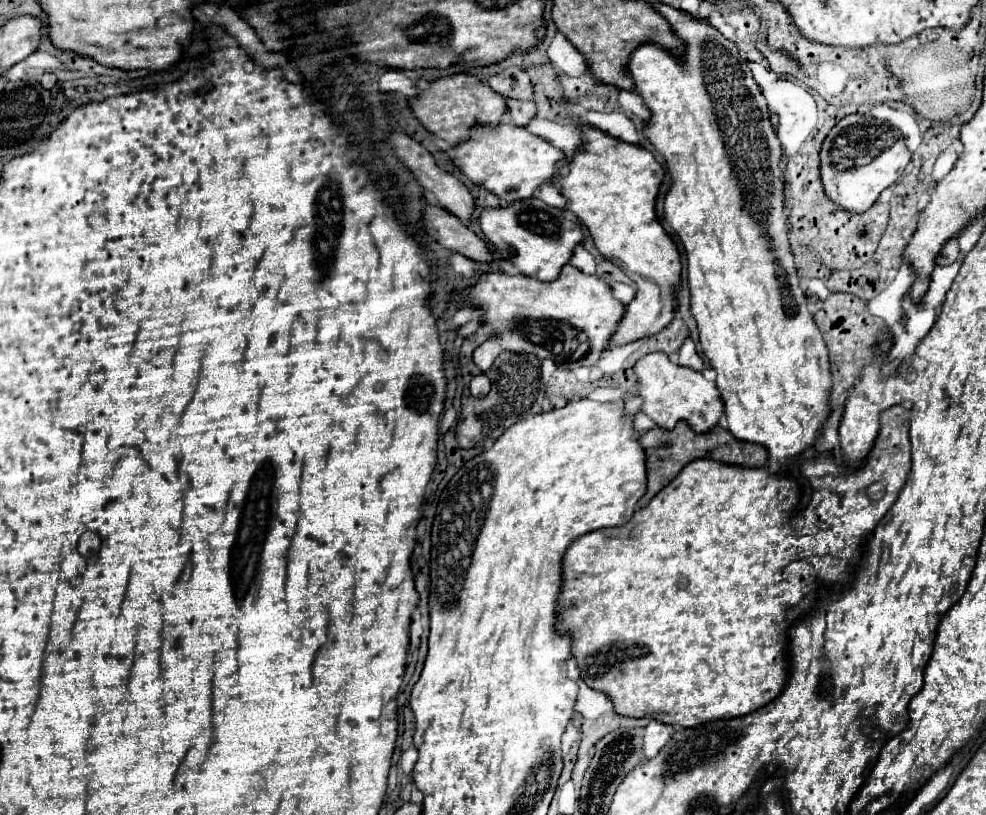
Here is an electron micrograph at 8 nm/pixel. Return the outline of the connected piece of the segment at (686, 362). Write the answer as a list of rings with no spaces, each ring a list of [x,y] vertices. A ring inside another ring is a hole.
[[[688,338],[688,340],[682,344],[682,348],[680,348],[680,352],[678,352],[678,364],[680,364],[680,366],[688,366],[688,368],[694,368],[694,370],[702,370],[702,368],[704,368],[704,360],[698,356],[692,338]]]

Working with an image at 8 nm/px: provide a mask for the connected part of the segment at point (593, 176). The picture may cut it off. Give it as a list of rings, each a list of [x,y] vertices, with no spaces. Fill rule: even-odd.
[[[582,126],[582,130],[584,130],[584,136],[588,138],[588,142],[582,146],[582,150],[578,154],[574,154],[568,160],[570,174],[566,178],[560,178],[562,196],[566,196],[570,202],[568,210],[578,214],[580,222],[590,230],[600,254],[606,260],[614,262],[638,286],[636,298],[626,306],[626,314],[624,314],[622,322],[618,324],[618,330],[612,338],[610,348],[614,348],[614,346],[624,346],[624,344],[634,342],[644,336],[652,336],[652,334],[664,330],[672,322],[674,308],[676,308],[676,290],[680,286],[682,262],[680,262],[680,252],[678,252],[674,240],[666,234],[666,230],[658,222],[656,208],[654,208],[658,190],[664,180],[664,168],[642,146],[630,146],[622,140],[602,134],[600,130],[596,130],[592,126]]]

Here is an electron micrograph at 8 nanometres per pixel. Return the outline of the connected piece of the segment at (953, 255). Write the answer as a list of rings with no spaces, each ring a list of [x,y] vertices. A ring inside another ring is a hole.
[[[950,240],[946,242],[946,248],[942,248],[942,254],[938,256],[938,266],[950,266],[958,260],[958,254],[960,254],[960,246],[958,246],[958,240]]]

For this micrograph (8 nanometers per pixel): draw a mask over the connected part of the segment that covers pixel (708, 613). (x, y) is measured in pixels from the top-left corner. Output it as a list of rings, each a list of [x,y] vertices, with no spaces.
[[[892,406],[880,414],[880,436],[860,470],[848,468],[844,464],[836,466],[832,456],[820,454],[818,460],[802,462],[802,476],[808,482],[812,494],[810,502],[796,512],[800,504],[800,484],[792,476],[772,476],[766,468],[742,468],[726,466],[714,460],[694,460],[690,462],[666,488],[662,488],[646,508],[634,512],[622,528],[600,528],[596,532],[584,534],[570,544],[562,558],[562,590],[558,596],[558,626],[560,634],[572,638],[572,656],[576,658],[580,678],[594,690],[604,692],[614,702],[614,712],[630,718],[654,718],[664,724],[694,728],[714,720],[726,720],[750,714],[770,700],[774,700],[788,678],[788,660],[786,660],[786,642],[788,628],[810,608],[816,606],[818,588],[824,584],[832,590],[842,590],[854,574],[854,566],[862,558],[864,540],[872,534],[874,526],[888,508],[894,504],[898,492],[902,490],[908,472],[910,472],[910,440],[908,440],[908,414],[900,414],[900,406]]]

